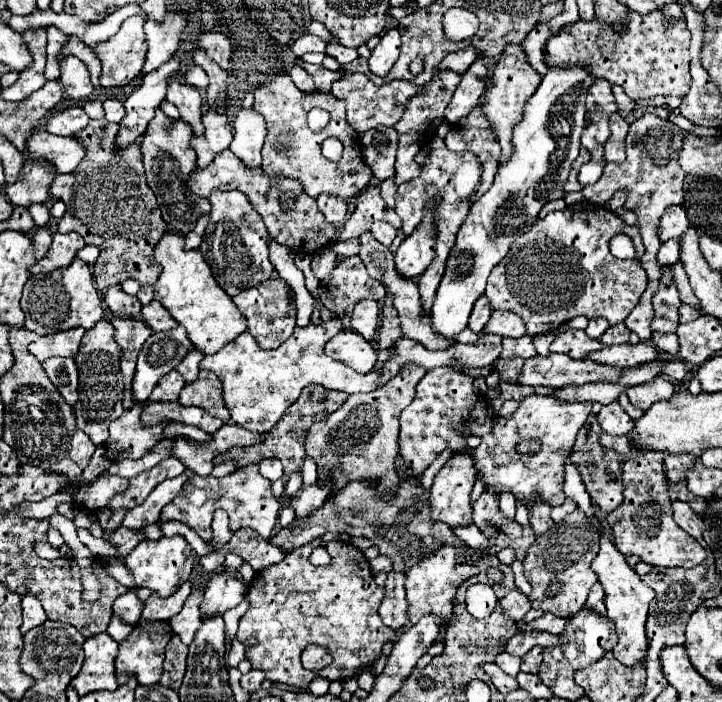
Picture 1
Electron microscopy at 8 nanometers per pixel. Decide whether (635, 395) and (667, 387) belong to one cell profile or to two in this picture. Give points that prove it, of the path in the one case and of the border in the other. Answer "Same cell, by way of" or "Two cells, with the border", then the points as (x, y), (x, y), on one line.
Same cell, by way of (651, 391)

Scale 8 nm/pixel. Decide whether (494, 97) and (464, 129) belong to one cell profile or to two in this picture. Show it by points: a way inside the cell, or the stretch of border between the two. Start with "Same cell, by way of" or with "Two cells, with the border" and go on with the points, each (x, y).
Two cells, with the border (479, 106), (489, 121), (490, 129), (493, 131), (497, 144), (500, 144), (501, 155), (499, 164)

